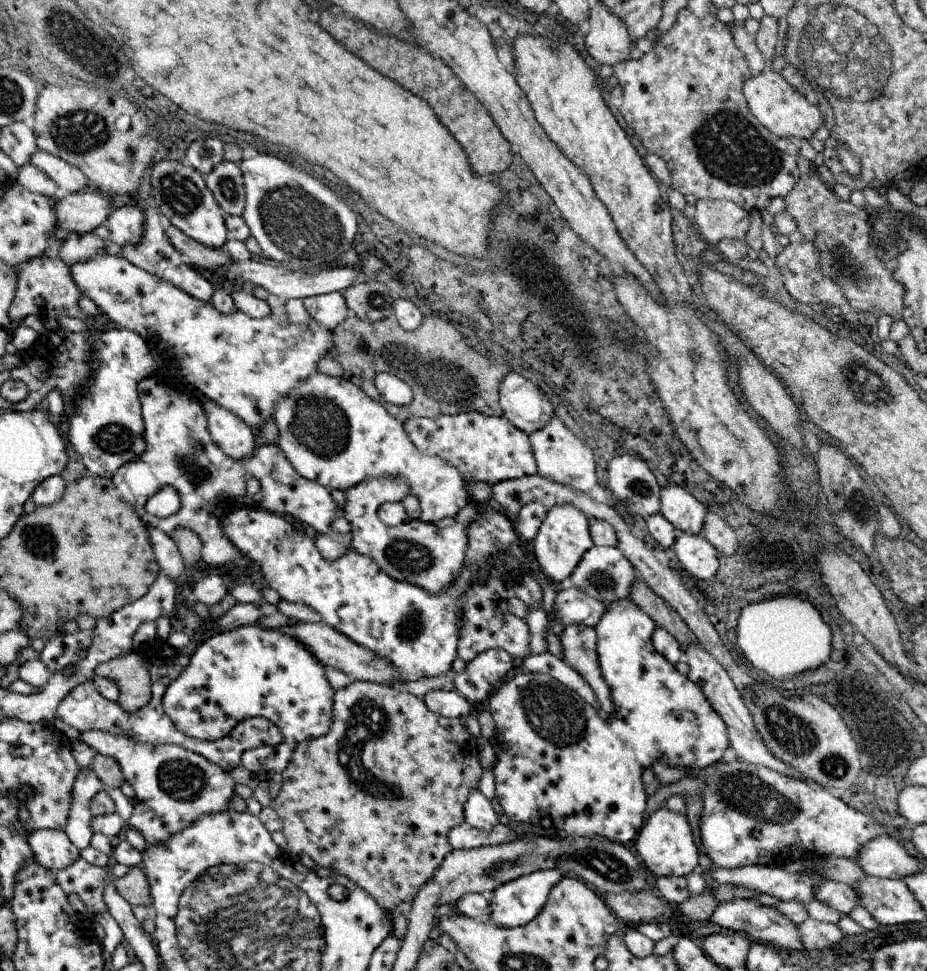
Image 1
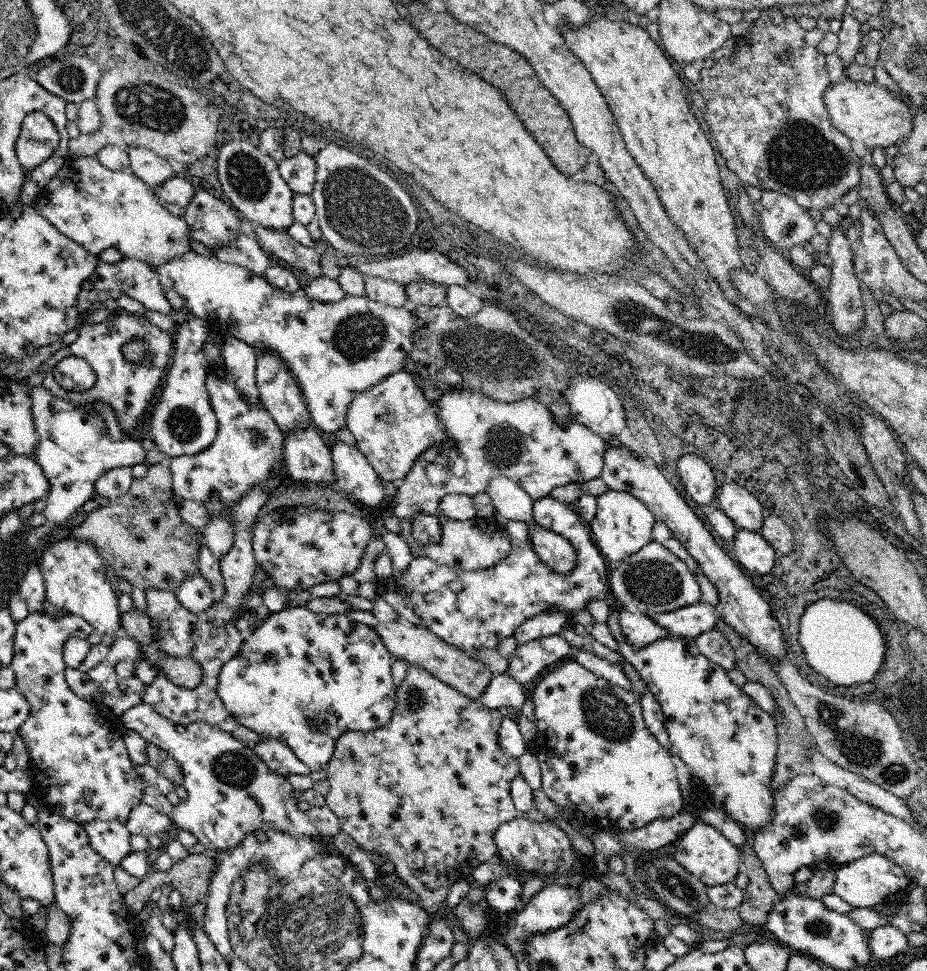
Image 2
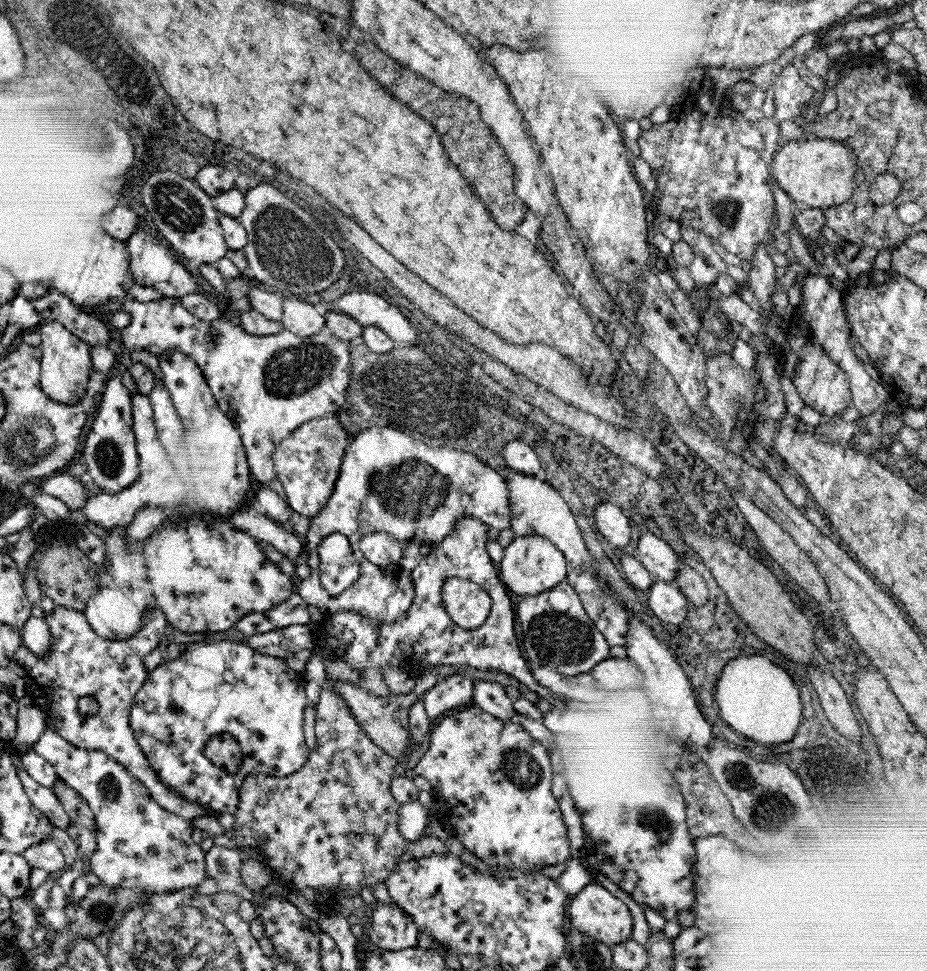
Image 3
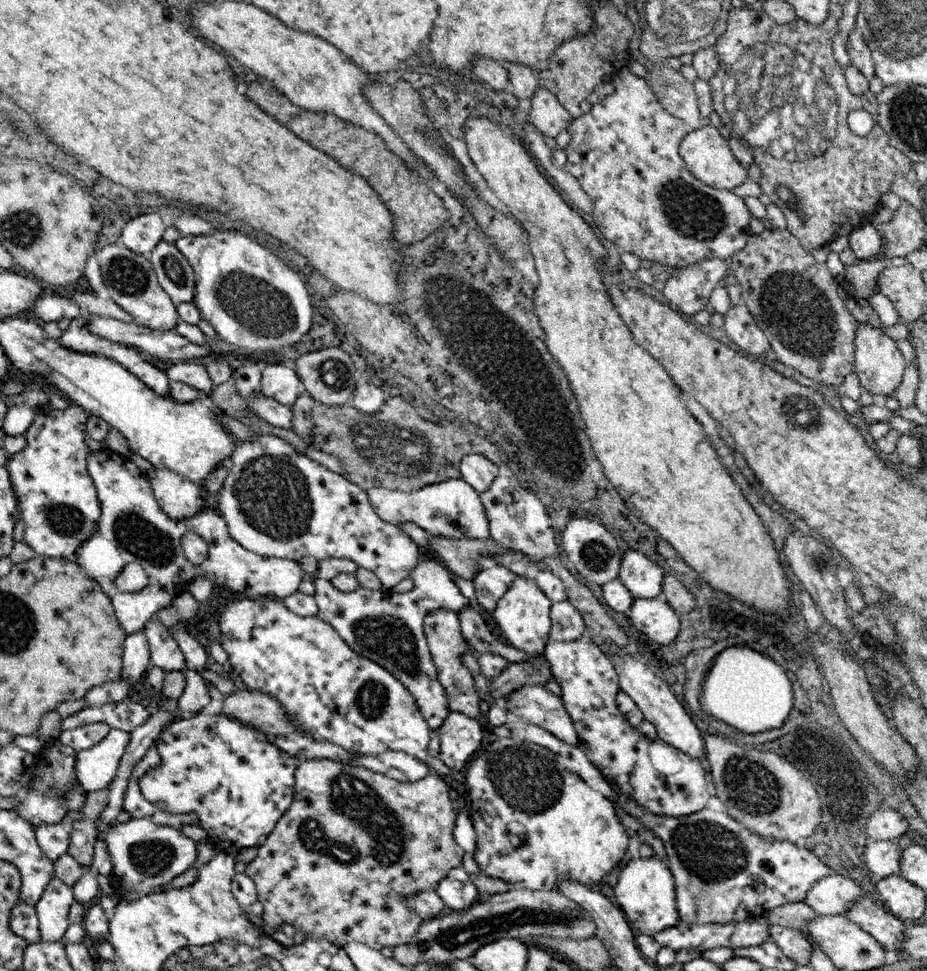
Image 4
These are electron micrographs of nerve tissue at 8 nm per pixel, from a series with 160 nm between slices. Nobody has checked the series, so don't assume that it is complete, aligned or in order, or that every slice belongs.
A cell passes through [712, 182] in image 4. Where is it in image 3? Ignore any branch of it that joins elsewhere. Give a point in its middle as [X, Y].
[821, 173]

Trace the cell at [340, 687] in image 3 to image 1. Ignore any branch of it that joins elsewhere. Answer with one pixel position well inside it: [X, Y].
[328, 644]

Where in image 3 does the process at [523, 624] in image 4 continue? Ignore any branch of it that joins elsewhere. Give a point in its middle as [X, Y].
[533, 565]

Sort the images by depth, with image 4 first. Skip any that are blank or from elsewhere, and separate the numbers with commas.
4, 1, 2, 3

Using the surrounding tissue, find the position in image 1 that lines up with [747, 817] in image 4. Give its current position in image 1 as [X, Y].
[779, 764]

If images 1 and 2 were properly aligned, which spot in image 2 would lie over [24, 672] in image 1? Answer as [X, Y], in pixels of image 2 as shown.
[80, 655]

